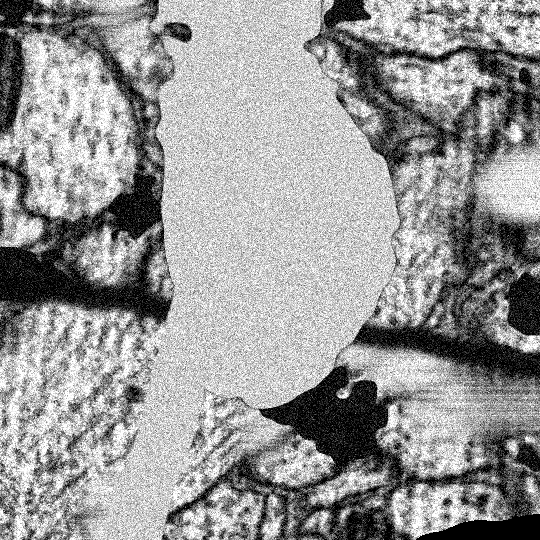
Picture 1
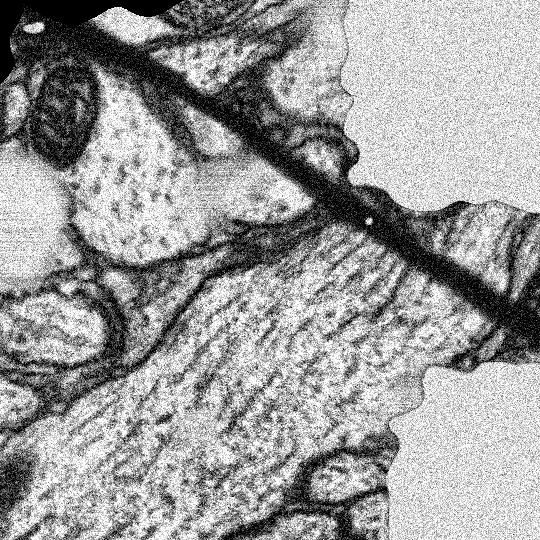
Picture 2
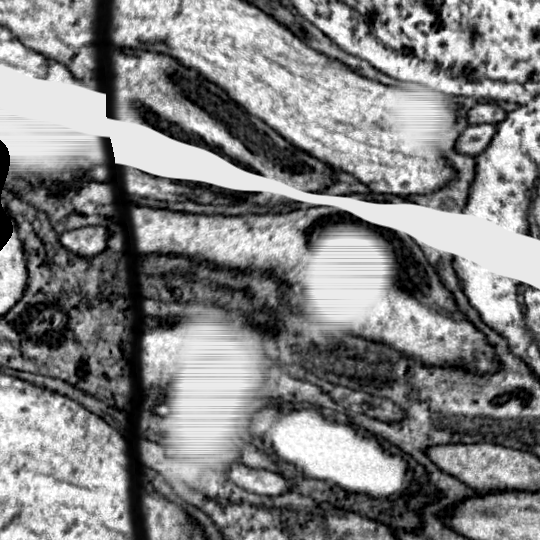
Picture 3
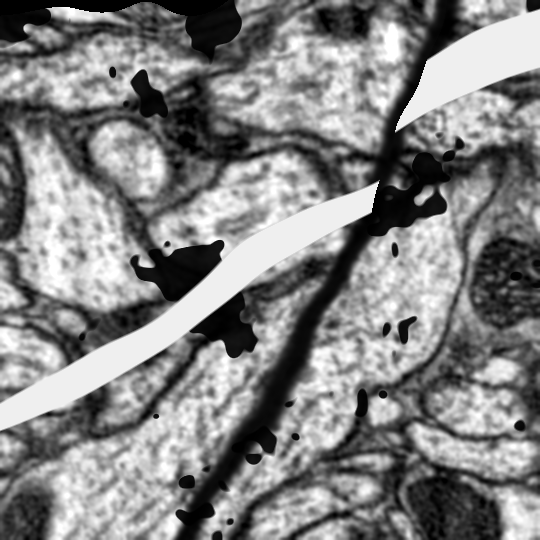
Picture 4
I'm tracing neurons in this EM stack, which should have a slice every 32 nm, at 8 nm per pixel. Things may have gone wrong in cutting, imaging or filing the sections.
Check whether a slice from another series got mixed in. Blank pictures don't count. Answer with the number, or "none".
3

